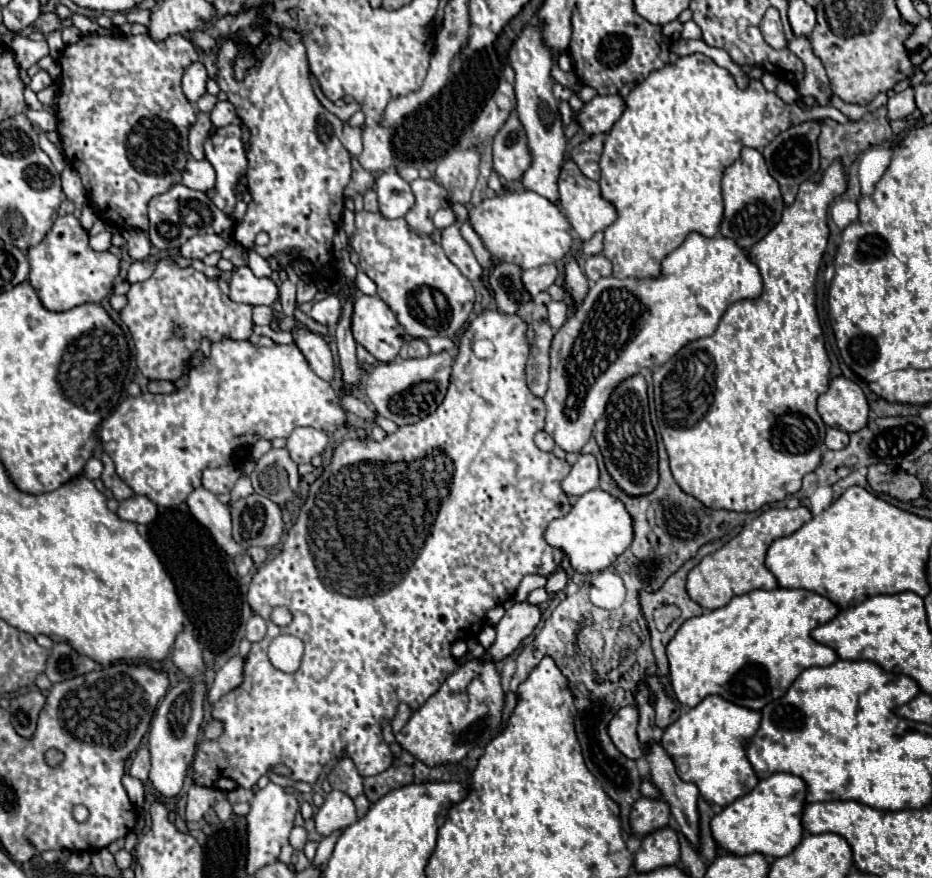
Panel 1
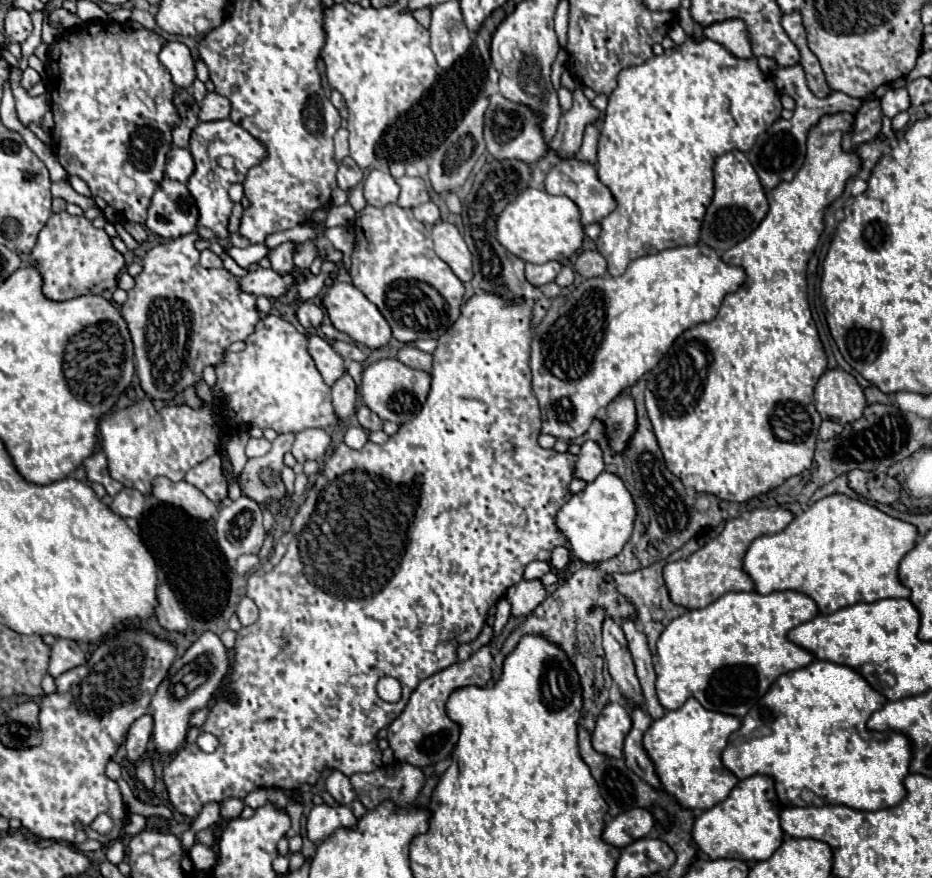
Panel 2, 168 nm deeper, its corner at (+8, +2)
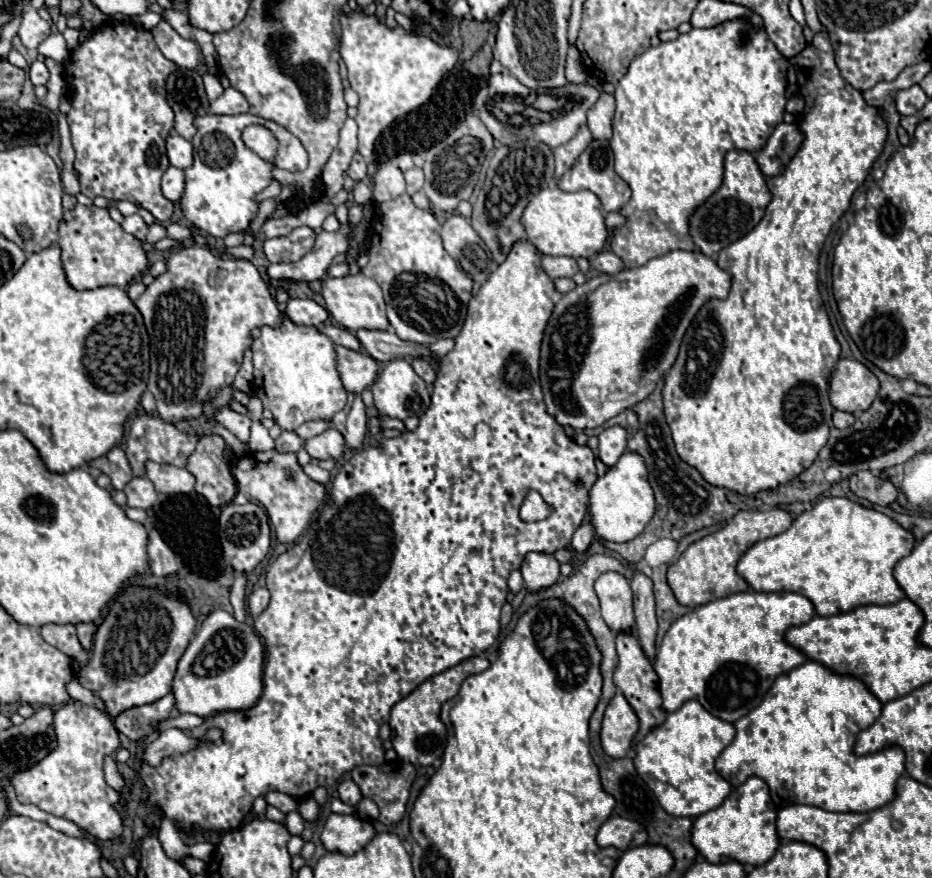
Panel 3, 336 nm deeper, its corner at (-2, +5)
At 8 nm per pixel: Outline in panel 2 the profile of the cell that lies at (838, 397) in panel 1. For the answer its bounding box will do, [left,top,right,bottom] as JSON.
[814,368,866,424]

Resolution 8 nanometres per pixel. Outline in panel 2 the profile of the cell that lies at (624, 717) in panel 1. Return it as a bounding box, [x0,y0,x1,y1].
[592,702,632,758]

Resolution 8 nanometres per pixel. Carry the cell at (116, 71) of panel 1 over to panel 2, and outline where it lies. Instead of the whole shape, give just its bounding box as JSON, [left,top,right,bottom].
[48,20,178,226]

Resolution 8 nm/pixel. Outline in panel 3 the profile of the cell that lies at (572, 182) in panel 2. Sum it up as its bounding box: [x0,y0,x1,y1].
[558,139,630,213]

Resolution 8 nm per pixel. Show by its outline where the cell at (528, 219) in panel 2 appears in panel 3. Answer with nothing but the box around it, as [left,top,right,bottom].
[520,187,608,259]

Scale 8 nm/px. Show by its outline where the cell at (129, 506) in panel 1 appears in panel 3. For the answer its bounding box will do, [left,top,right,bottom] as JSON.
[124,477,158,509]

